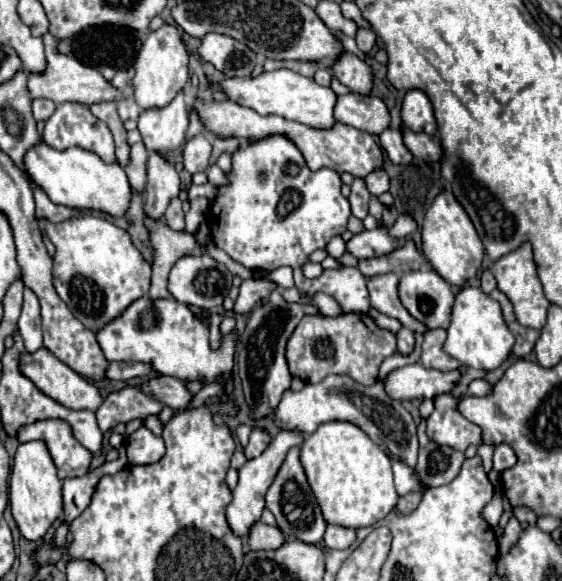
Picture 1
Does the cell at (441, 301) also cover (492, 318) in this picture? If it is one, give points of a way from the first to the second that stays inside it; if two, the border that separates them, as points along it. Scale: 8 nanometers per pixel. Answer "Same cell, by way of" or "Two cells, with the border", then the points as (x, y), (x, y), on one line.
Two cells, with the border (446, 329), (448, 328), (448, 325), (450, 325), (451, 323), (452, 305), (454, 305), (455, 303), (456, 292)

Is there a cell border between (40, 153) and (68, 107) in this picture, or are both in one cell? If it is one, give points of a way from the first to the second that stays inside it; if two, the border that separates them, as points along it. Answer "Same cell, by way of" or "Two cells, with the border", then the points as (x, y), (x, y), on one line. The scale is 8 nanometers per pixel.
Two cells, with the border (42, 139), (49, 146), (60, 151), (79, 147), (83, 148), (83, 150), (94, 152), (103, 162), (116, 162)

